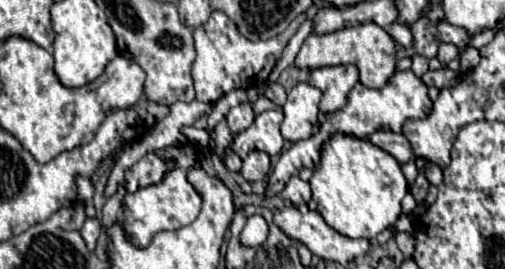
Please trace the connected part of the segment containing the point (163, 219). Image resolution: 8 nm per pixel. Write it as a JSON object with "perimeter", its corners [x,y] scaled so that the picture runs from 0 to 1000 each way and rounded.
{"perimeter":[[[368,532],[368,539],[345,539],[345,546],[313,554],[309,576],[325,599],[341,599],[345,621],[337,636],[329,636],[329,651],[321,658],[317,680],[281,695],[269,717],[250,717],[246,740],[242,740],[242,762],[246,762],[246,814],[242,814],[246,866],[250,866],[253,896],[261,911],[277,918],[277,926],[293,918],[309,866],[345,859],[345,851],[356,851],[356,844],[380,829],[392,807],[396,770],[400,770],[396,717],[372,673],[372,628],[388,621],[388,599],[392,599],[388,591],[392,584],[388,554],[376,532]]]}

